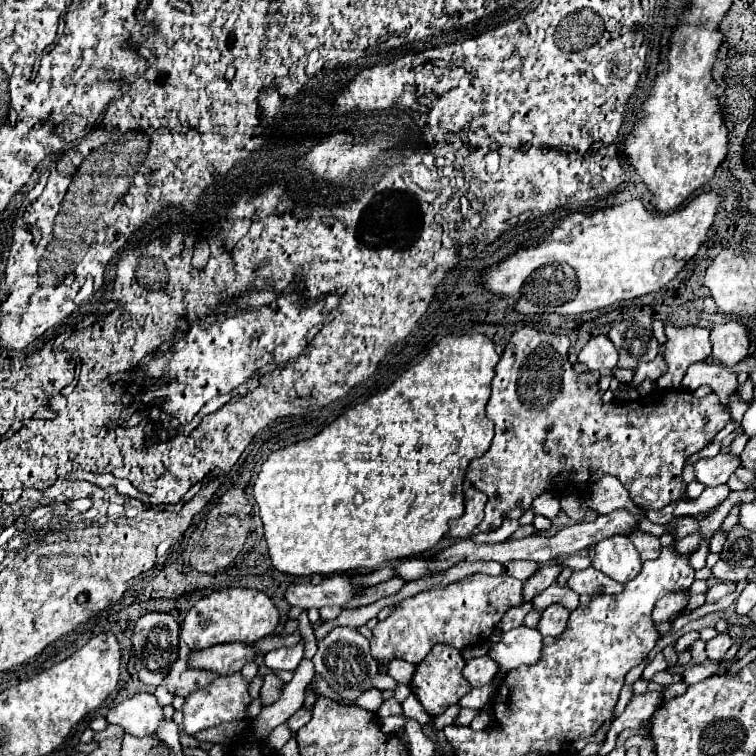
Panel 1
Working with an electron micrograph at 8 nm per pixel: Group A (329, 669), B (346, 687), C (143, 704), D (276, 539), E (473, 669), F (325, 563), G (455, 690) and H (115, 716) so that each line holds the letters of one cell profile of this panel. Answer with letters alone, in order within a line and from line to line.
A B
C H
D F
E
G

